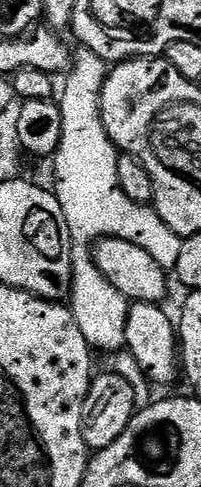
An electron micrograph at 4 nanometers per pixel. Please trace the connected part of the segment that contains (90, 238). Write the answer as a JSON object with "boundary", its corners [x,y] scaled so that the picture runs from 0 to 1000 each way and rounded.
{"boundary":[[[418,101],[388,103],[363,115],[363,133],[343,140],[323,162],[323,189],[294,195],[303,230],[313,232],[313,281],[294,290],[284,316],[259,320],[264,351],[284,357],[274,398],[294,421],[313,429],[313,446],[333,446],[333,470],[353,478],[363,497],[363,595],[353,600],[353,628],[373,659],[393,659],[393,676],[413,676],[413,692],[433,692],[443,706],[502,704],[522,696],[522,671],[502,665],[502,589],[512,575],[493,552],[473,544],[453,509],[493,491],[607,491],[652,495],[652,503],[692,503],[692,511],[731,511],[771,536],[821,544],[871,544],[891,536],[905,485],[871,480],[791,446],[791,437],[756,423],[652,413],[632,396],[592,380],[592,339],[582,337],[582,300],[552,290],[532,265],[512,257],[502,238],[502,185],[532,166],[547,131],[512,125],[478,109]]]}

